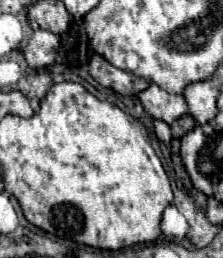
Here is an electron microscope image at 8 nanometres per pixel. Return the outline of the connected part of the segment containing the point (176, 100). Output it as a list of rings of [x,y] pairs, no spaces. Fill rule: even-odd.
[[[150,84],[144,92],[138,94],[142,108],[148,116],[172,124],[174,120],[188,114],[188,106],[182,94],[170,94],[156,84]]]

